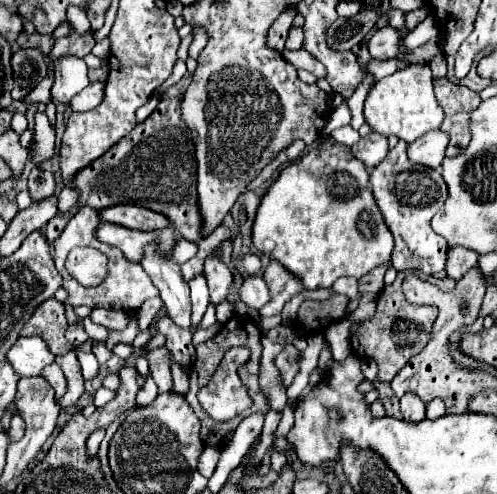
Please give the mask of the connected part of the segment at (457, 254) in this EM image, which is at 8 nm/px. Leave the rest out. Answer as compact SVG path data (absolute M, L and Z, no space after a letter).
M449 248L447 254L447 276L453 280L461 280L471 268L475 268L479 262L479 254L475 254L473 250L467 248Z

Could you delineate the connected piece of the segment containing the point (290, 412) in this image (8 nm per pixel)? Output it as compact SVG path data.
M288 399L287 406L285 406L282 414L281 421L278 425L278 428L275 432L275 436L286 436L289 430L292 428L294 424L294 408L295 406L291 406L293 402Z

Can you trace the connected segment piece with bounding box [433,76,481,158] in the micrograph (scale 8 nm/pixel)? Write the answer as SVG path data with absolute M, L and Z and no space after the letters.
M445 76L433 78L433 84L435 84L437 102L445 112L441 130L449 134L449 146L445 150L445 156L449 158L459 156L461 152L465 152L471 140L469 120L471 120L471 112L481 104L481 98L477 92L469 90L467 86L449 82Z

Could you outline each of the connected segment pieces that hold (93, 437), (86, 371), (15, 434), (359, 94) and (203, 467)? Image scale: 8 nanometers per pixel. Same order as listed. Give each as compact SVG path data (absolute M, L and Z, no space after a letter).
M105 430L94 431L87 440L87 455L93 457L97 454L100 442L105 436Z
M75 350L77 354L77 360L81 362L81 368L83 368L83 378L85 380L93 380L97 376L97 370L99 370L99 364L97 364L97 358L93 352L83 352L83 350Z
M15 414L15 416L13 416L13 420L11 420L11 428L9 428L9 440L11 440L11 442L21 440L23 432L25 432L25 422L21 420L21 416L19 416L19 414Z
M369 76L369 78L367 78L367 82L361 82L361 84L359 84L359 88L355 90L355 94L347 100L347 106L349 106L351 114L353 114L351 126L353 126L355 130L359 130L359 128L361 128L361 124L365 122L365 120L363 120L363 100L365 100L365 96L367 96L367 92L371 90L371 86L373 86L373 84L375 84L375 80Z
M205 446L201 458L199 458L199 472L205 476L205 478L211 478L215 466L217 466L217 460L219 460L219 450L217 448L211 448L211 446Z

